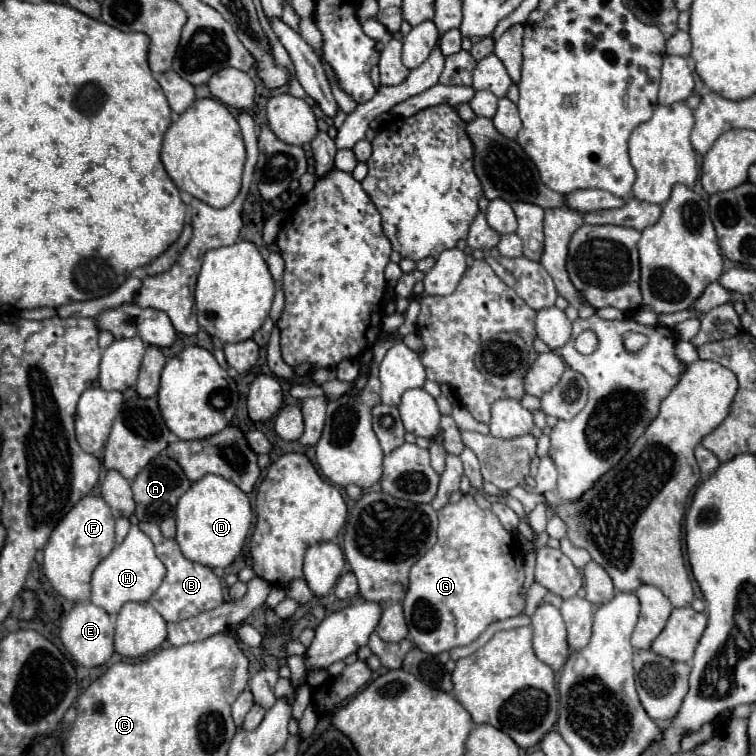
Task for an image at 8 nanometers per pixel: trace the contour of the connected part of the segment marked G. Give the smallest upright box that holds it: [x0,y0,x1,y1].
[402,495,526,655]

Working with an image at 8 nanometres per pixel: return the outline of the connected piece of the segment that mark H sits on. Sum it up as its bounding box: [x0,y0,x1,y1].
[90,527,166,617]

